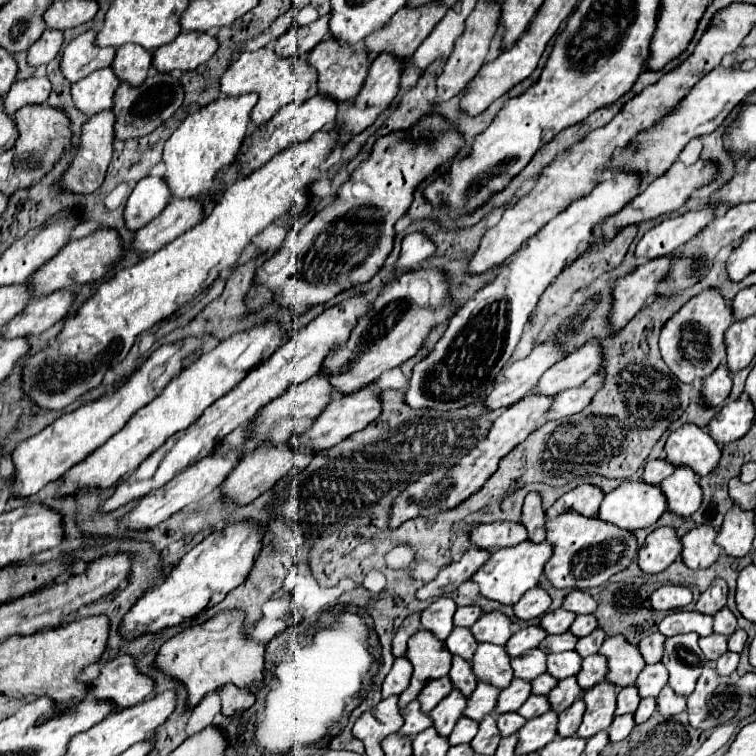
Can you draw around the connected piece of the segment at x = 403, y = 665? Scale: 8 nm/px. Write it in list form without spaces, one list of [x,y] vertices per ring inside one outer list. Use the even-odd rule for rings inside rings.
[[[397,658],[391,672],[383,680],[383,690],[381,690],[383,698],[399,696],[409,686],[411,672],[413,672],[413,666],[409,666],[409,660],[407,658]]]

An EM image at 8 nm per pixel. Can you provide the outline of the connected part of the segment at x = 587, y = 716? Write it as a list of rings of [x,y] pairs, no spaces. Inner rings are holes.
[[[601,682],[593,686],[593,690],[587,690],[583,694],[583,702],[587,704],[587,710],[583,714],[583,722],[575,736],[591,738],[593,734],[607,730],[615,716],[615,698],[617,692],[607,682]]]

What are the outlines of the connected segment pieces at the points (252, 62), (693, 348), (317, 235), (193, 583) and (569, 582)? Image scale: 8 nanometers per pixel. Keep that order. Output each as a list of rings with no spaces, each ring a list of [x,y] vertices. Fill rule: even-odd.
[[[269,46],[255,50],[255,52],[245,52],[241,58],[225,70],[225,74],[219,80],[219,92],[221,96],[227,98],[237,98],[243,94],[255,92],[259,96],[255,108],[251,110],[251,122],[255,126],[267,122],[281,106],[289,102],[307,102],[317,94],[317,74],[305,66],[305,58],[291,58],[291,60],[281,60],[273,54]]]
[[[705,290],[699,296],[691,298],[661,330],[659,350],[671,374],[685,384],[691,384],[695,378],[709,376],[725,358],[723,334],[731,324],[731,306],[725,304],[719,290]]]
[[[429,116],[423,118],[421,124],[413,130],[413,136],[419,136],[421,132],[435,132],[437,140],[429,146],[427,142],[417,142],[415,138],[401,138],[401,132],[383,136],[375,142],[369,158],[359,164],[359,168],[351,174],[351,178],[337,190],[335,202],[319,210],[311,222],[301,226],[299,230],[289,232],[283,246],[257,268],[255,272],[255,288],[249,292],[247,310],[249,314],[263,310],[267,304],[275,302],[281,308],[287,308],[295,318],[301,318],[309,308],[317,304],[325,304],[333,296],[337,296],[343,290],[349,290],[357,284],[369,282],[385,264],[385,258],[389,256],[393,248],[393,236],[395,236],[395,222],[407,212],[409,204],[413,202],[415,188],[431,176],[441,164],[449,164],[457,150],[463,144],[463,138],[459,132],[451,130],[449,124],[441,116]]]
[[[227,526],[219,534],[209,534],[203,542],[191,548],[181,562],[171,570],[163,584],[145,592],[135,606],[123,616],[119,634],[125,640],[135,640],[143,634],[155,634],[171,626],[193,622],[207,608],[221,602],[229,590],[237,588],[251,572],[257,554],[261,552],[261,530],[257,526]]]
[[[559,514],[547,518],[545,542],[553,546],[553,554],[543,568],[545,578],[553,588],[565,590],[587,590],[605,584],[613,574],[627,568],[637,556],[637,538],[627,530],[609,526],[599,518],[581,518],[577,514]]]

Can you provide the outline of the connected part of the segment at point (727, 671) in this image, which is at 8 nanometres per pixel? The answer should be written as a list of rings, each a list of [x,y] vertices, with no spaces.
[[[723,654],[719,660],[717,660],[717,674],[719,676],[731,676],[735,670],[737,670],[737,664],[739,664],[739,654]]]

